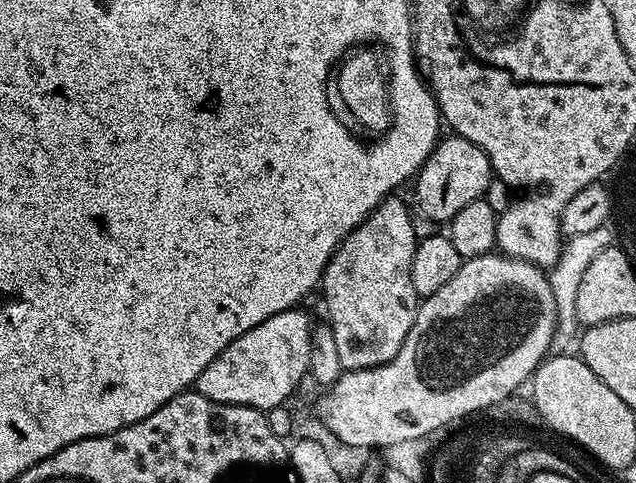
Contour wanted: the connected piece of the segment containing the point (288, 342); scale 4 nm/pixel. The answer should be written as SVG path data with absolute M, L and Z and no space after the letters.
M291 308L276 316L268 316L268 320L256 324L256 328L229 342L200 372L196 383L197 393L213 402L220 402L223 406L253 406L263 412L271 410L273 406L283 405L287 401L286 397L301 384L302 377L306 378L310 370L312 323L300 311L301 309Z

